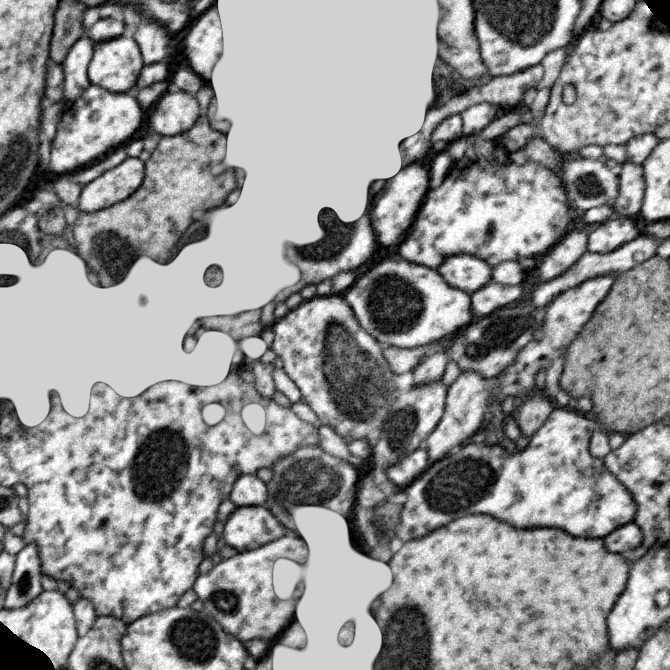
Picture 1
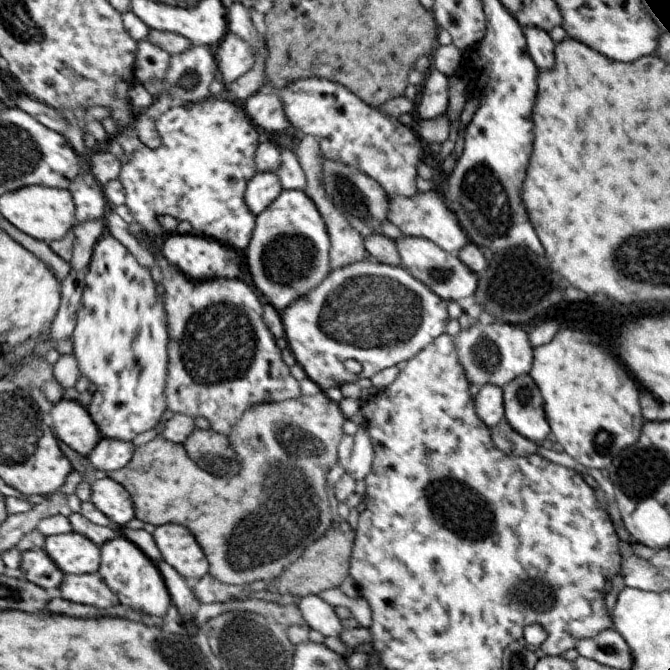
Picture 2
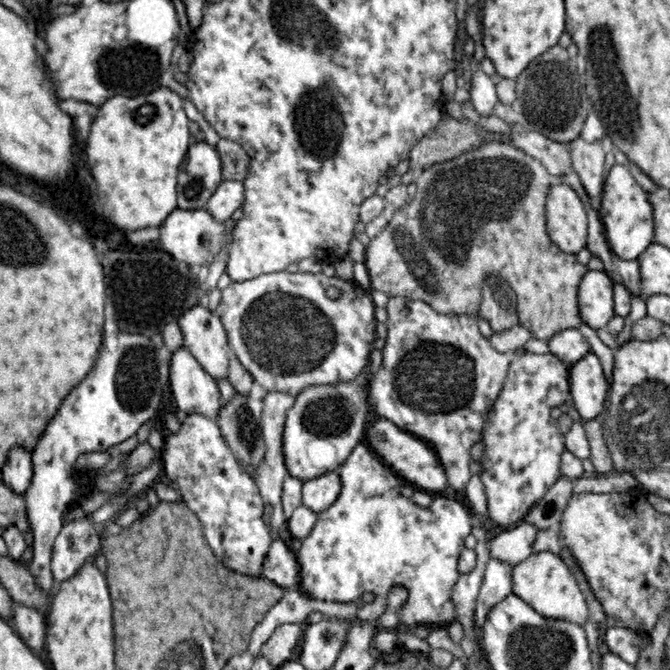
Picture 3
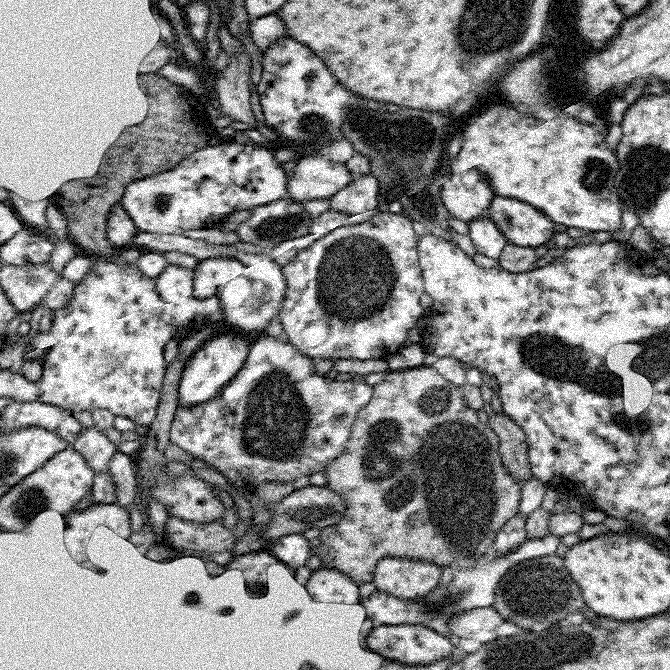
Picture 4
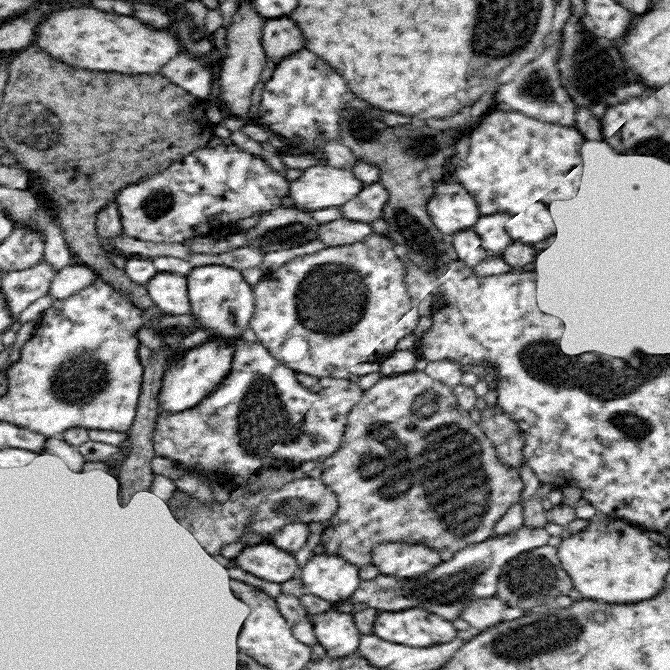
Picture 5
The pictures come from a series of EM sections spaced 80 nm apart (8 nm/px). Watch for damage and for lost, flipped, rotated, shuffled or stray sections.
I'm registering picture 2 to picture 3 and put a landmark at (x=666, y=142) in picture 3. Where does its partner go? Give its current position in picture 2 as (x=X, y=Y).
(x=136, y=657)

